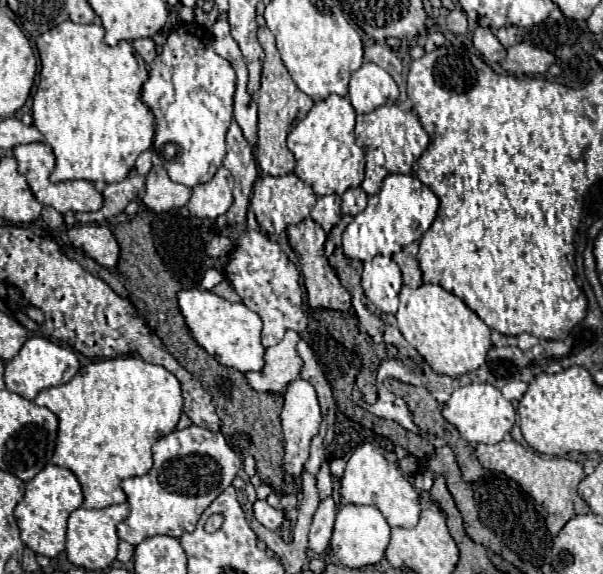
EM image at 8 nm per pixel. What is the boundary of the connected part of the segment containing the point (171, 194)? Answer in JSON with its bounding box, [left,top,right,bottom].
[142,164,190,212]

